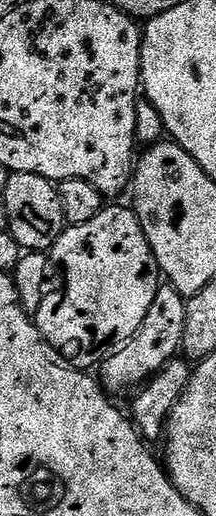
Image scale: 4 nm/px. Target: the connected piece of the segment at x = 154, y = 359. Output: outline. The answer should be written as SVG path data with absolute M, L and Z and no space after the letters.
M160 286L157 297L153 297L153 305L149 305L149 313L145 313L143 328L128 343L112 351L103 360L101 364L103 390L115 397L125 394L126 391L134 392L142 388L143 384L162 367L172 362L180 354L183 345L186 316L187 299L184 295L173 286Z

